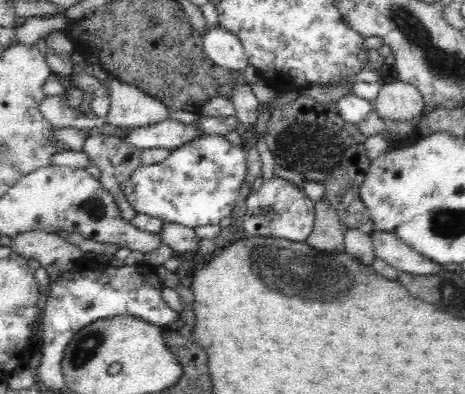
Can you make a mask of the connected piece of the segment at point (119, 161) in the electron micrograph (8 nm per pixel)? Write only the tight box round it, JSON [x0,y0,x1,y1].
[82,135,141,222]

